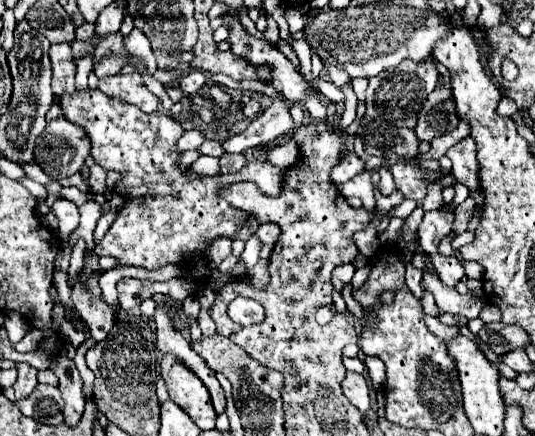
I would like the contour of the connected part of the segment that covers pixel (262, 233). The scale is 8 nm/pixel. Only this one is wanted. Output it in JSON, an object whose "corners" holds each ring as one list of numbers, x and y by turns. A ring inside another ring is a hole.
{"corners":[[260,224,256,230,256,236,264,244,274,244,280,236,280,228,276,224]]}

